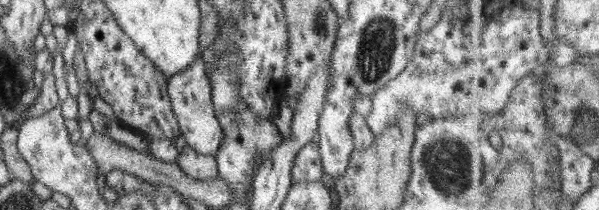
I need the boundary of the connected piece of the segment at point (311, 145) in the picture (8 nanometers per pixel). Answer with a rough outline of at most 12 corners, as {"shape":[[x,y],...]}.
{"shape":[[317,138],[303,146],[291,167],[292,182],[315,182],[323,174]]}

